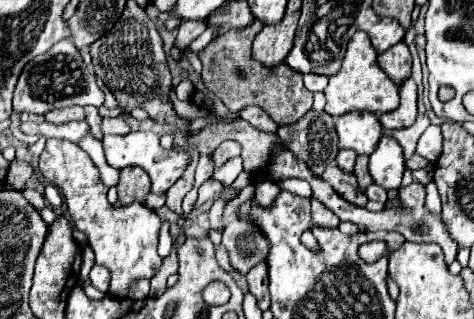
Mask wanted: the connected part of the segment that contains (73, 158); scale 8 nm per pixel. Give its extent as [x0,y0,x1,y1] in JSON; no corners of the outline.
[38,138,162,296]

